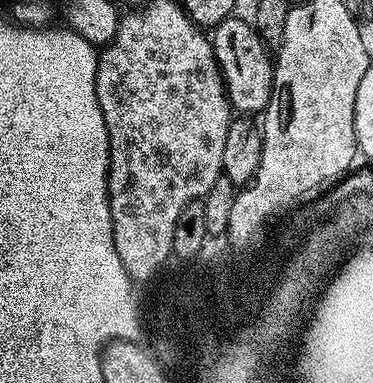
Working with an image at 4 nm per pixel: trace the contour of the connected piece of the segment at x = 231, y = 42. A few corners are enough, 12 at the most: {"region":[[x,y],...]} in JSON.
{"region":[[247,19],[211,29],[229,105],[263,113],[274,64]]}

